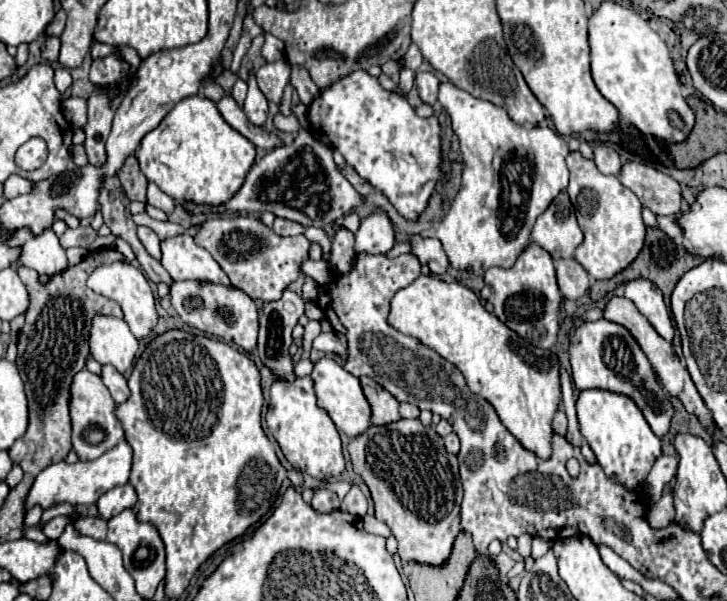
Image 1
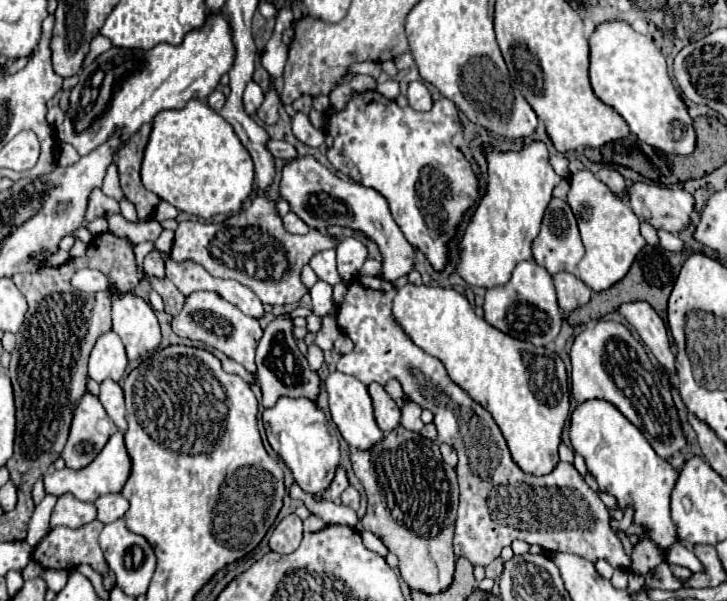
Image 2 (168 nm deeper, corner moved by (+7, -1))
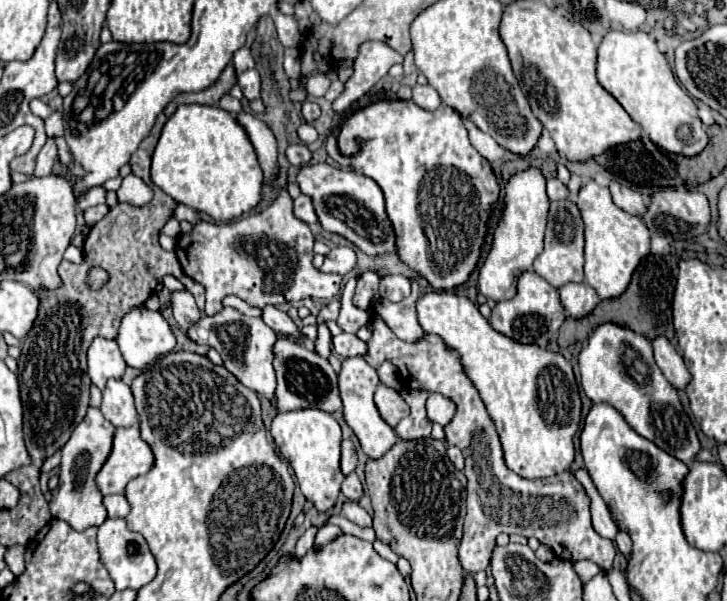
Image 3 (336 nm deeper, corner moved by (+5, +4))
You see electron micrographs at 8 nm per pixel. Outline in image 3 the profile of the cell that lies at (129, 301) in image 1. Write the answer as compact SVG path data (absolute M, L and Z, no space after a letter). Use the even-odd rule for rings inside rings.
M145 306L129 312L121 320L117 344L123 360L131 368L145 368L157 358L175 348L175 334L161 312L151 312Z

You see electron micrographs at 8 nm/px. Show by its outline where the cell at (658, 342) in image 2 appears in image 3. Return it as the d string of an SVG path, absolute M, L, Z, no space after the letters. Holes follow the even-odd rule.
M659 336L653 340L653 352L655 352L655 362L661 368L663 376L669 380L669 384L677 390L685 390L691 382L691 374L677 350L669 344L665 336Z

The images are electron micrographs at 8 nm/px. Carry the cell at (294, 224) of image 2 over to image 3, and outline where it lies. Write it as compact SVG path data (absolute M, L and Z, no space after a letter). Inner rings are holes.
M299 194L299 196L293 200L293 208L295 208L295 216L301 218L303 222L307 222L307 224L315 224L315 222L317 222L317 214L315 214L313 202L311 202L311 198L307 198L305 194Z

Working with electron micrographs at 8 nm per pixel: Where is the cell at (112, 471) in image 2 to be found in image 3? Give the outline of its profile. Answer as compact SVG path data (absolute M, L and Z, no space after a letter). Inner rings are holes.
M139 424L131 428L117 428L113 452L97 474L99 490L107 494L123 494L131 478L147 474L153 468L153 452L139 434Z

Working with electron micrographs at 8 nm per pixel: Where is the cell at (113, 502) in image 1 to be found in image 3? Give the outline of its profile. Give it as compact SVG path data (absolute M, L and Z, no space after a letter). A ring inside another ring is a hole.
M123 494L105 496L103 504L105 504L111 518L125 518L129 514L129 502L127 502L127 498Z

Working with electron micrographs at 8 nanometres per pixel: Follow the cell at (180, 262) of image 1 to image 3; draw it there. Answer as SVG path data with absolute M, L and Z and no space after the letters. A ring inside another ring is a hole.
M265 306L263 308L263 320L267 326L271 326L277 334L283 334L283 336L291 336L295 340L303 340L303 332L301 328L281 310L277 310L275 306Z

